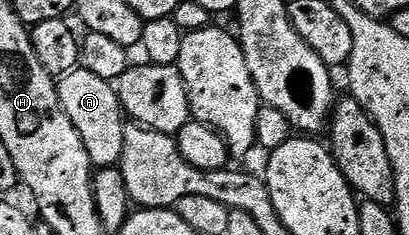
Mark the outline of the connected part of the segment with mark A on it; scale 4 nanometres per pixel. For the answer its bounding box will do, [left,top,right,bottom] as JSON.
[58,66,126,168]

